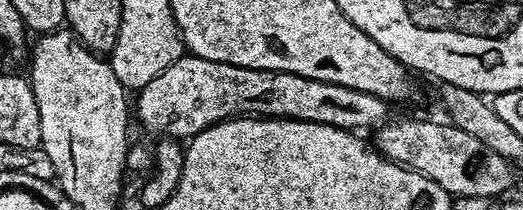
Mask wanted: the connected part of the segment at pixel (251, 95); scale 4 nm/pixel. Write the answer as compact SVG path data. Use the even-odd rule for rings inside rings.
M192 55L171 63L136 97L136 120L141 120L147 132L161 133L157 135L165 139L192 139L196 133L230 117L310 121L350 131L373 131L385 124L391 109L390 102L367 95L367 91L355 91L355 87L339 87L339 83L323 83L287 71L248 69Z

